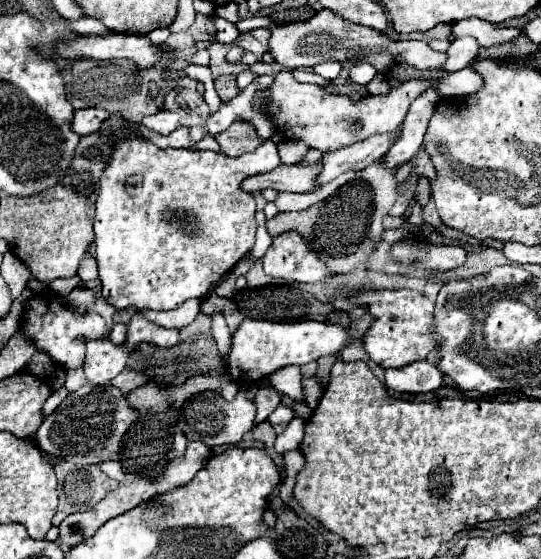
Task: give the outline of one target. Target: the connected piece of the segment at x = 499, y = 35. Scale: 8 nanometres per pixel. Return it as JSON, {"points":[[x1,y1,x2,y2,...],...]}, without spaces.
{"points":[[469,18,469,20,459,20,457,24,453,24,451,28,455,38,465,38,471,36,479,42,479,46,489,48,489,46,499,46,505,42,511,42,515,36,523,34,523,30,517,28,499,28,499,26,491,26,489,22,477,20,477,18]]}

